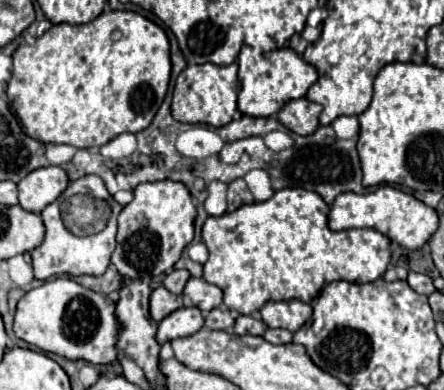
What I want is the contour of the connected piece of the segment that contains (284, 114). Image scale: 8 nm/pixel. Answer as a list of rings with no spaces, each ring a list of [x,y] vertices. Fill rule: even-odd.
[[[300,97],[300,99],[288,101],[278,111],[278,119],[286,129],[290,129],[298,135],[310,135],[320,125],[318,123],[320,113],[322,113],[322,107],[318,103],[312,103],[306,97]]]

